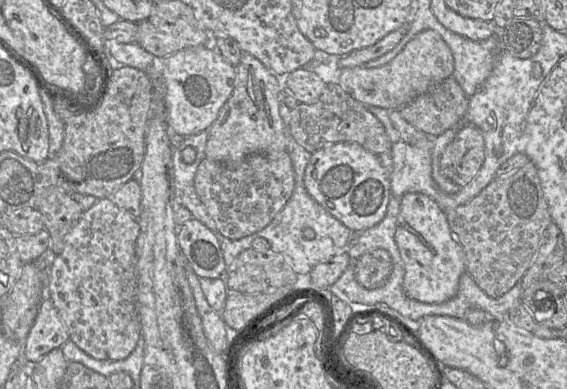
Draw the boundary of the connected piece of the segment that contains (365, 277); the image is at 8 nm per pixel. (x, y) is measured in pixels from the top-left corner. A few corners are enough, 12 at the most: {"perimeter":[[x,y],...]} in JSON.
{"perimeter":[[385,249],[362,255],[355,267],[357,283],[378,289],[393,264]]}

